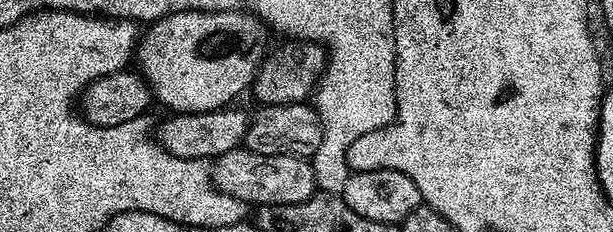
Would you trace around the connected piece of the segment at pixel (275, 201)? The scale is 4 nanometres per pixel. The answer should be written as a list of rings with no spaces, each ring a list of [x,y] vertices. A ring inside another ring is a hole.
[[[240,147],[214,158],[209,172],[212,183],[220,193],[233,195],[233,199],[246,201],[251,207],[301,203],[305,199],[314,197],[317,192],[316,171],[310,160],[305,157],[257,155],[257,151]]]

